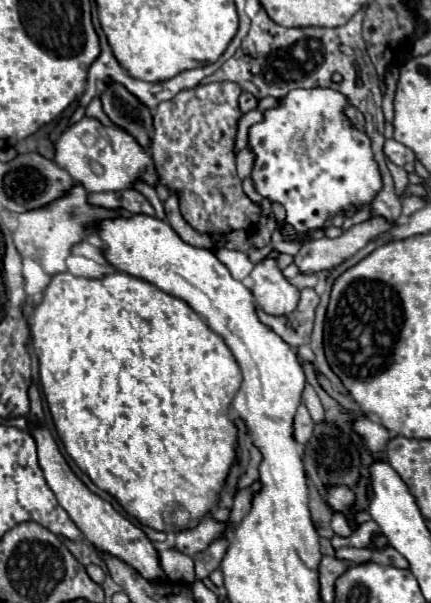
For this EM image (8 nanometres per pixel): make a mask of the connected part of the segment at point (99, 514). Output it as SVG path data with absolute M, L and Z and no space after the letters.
M31 424L31 436L37 444L37 458L39 458L39 466L43 470L43 476L49 484L49 488L55 492L59 504L65 508L65 512L71 516L71 520L77 524L77 528L83 532L83 536L99 550L99 552L107 552L113 554L121 560L125 560L127 564L131 564L137 572L141 572L147 580L157 580L157 578L165 578L163 570L159 568L159 554L153 546L153 542L143 534L141 528L137 528L135 524L131 524L127 518L123 518L113 506L111 502L99 498L97 494L93 494L69 468L69 464L65 462L63 454L59 452L53 436L49 434L49 430L43 424Z

